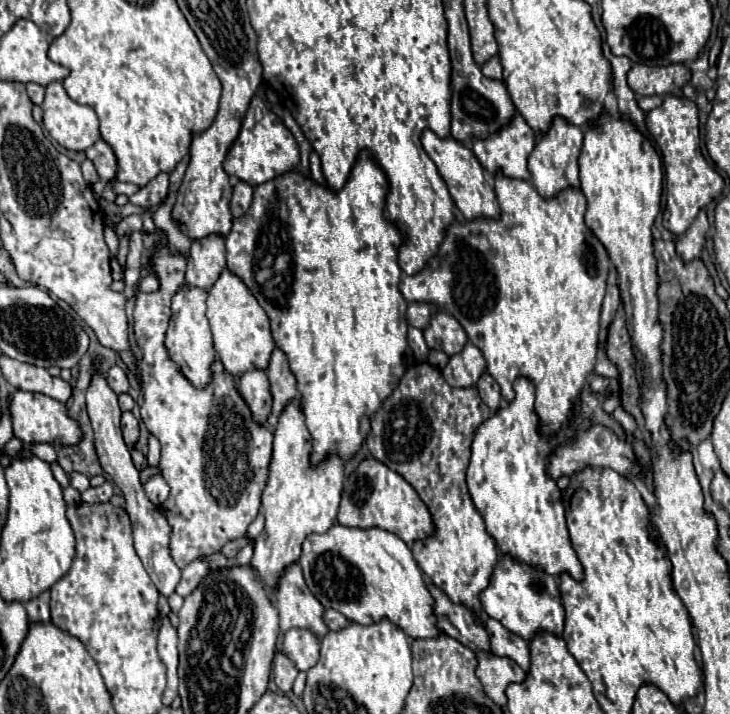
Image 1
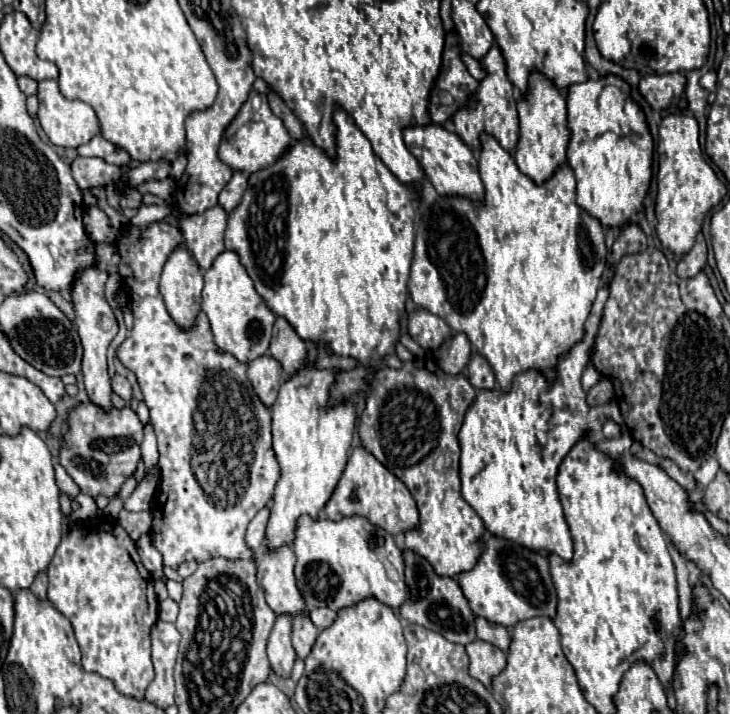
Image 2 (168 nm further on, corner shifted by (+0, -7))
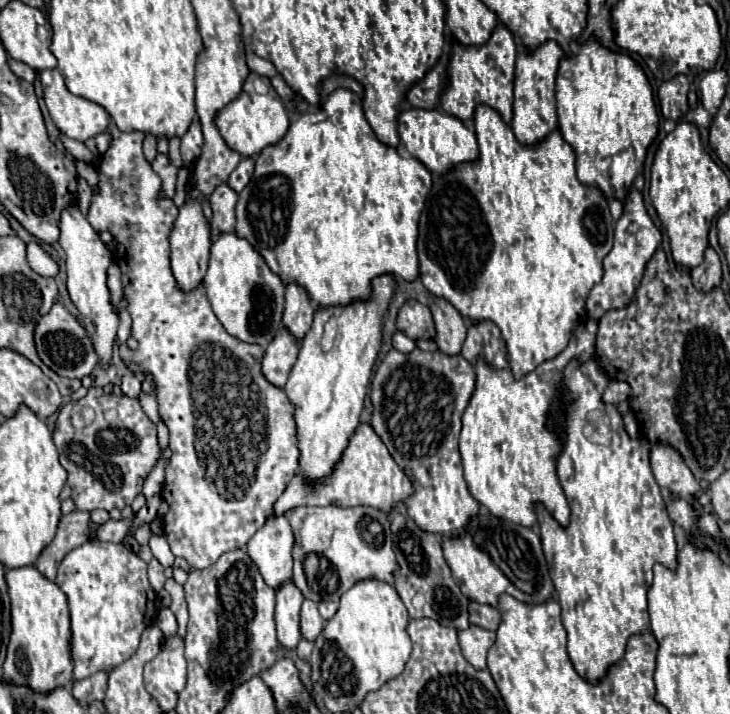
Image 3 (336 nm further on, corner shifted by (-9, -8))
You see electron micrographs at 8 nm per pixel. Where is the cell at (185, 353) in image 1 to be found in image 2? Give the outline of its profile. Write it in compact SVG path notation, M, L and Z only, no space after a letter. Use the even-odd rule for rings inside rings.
M178 247L164 265L160 293L178 327L190 329L200 313L204 277L184 247Z

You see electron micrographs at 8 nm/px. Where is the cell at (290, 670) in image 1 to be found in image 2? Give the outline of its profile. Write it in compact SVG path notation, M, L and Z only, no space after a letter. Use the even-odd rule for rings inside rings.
M278 615L274 629L270 633L270 639L268 639L270 667L282 679L290 677L294 661L296 661L296 653L294 653L292 643L290 643L290 629L292 629L292 617Z

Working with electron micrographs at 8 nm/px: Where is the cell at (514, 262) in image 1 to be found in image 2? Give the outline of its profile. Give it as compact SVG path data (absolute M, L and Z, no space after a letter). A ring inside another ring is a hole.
M482 135L480 177L482 177L484 189L486 189L486 199L482 203L464 199L464 197L440 197L436 203L422 207L420 223L418 223L418 231L416 231L416 247L414 247L412 267L410 267L408 291L410 291L410 297L416 305L420 305L420 307L428 309L430 313L442 317L452 327L454 333L464 333L470 339L476 353L480 353L492 365L492 371L496 375L496 381L498 381L500 389L504 393L508 393L514 375L518 375L522 371L528 371L528 369L536 369L536 371L544 373L550 381L556 379L556 369L558 369L560 357L570 353L572 347L584 339L584 321L588 319L588 313L592 311L592 301L596 299L596 291L600 287L600 279L602 279L602 273L606 269L608 251L606 251L606 245L604 245L604 229L588 213L586 213L586 219L584 219L584 211L576 203L576 179L574 179L574 173L568 165L562 165L558 169L558 173L554 173L554 177L548 179L546 183L536 185L532 179L528 179L518 169L518 165L514 163L514 157L508 151L504 151L494 141L494 137Z

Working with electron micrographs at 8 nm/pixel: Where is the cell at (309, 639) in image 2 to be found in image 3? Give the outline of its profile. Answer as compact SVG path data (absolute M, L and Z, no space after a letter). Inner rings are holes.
M303 600L301 606L301 634L307 640L315 640L323 630L323 618L317 610L317 602Z

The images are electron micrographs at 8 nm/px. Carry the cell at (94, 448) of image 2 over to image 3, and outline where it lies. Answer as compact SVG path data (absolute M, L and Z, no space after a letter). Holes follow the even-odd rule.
M91 386L87 396L77 400L77 402L67 402L55 420L55 430L53 430L53 444L59 452L59 462L67 470L67 486L71 488L71 498L77 506L77 510L123 510L129 506L135 496L141 492L145 478L149 476L151 468L157 464L161 456L161 448L157 442L157 428L155 424L147 418L147 414L141 410L137 398L127 398L127 396L117 396L117 394L107 394L103 388Z

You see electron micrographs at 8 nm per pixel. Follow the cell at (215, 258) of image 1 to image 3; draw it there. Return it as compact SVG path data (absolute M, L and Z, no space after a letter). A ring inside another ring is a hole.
M227 182L219 184L213 194L209 196L209 204L213 208L213 220L211 220L211 238L215 240L223 232L235 230L235 204L237 204L237 192L229 188Z

